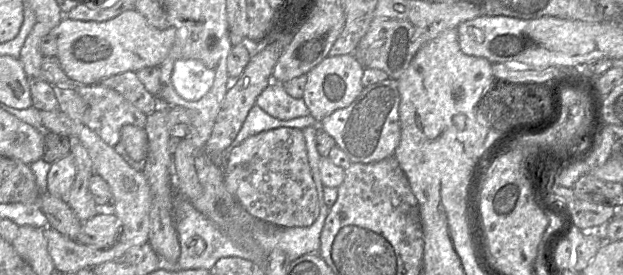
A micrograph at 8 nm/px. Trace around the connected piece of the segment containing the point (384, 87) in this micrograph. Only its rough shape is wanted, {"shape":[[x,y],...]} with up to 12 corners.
{"shape":[[398,81],[364,87],[319,124],[351,163],[399,144]]}

